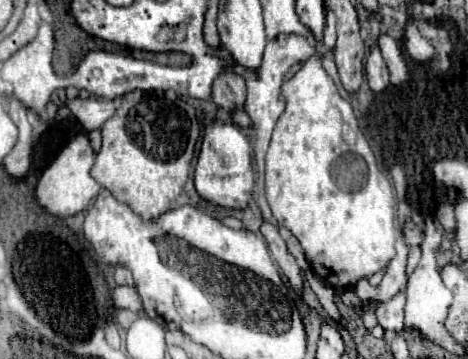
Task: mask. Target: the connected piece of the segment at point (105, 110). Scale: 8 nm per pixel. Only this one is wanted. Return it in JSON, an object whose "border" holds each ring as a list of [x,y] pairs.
{"border":[[[76,98],[76,100],[68,100],[66,104],[72,114],[80,120],[80,124],[84,126],[84,130],[98,130],[102,128],[102,124],[116,112],[116,104],[112,100],[102,100],[102,98]]]}

